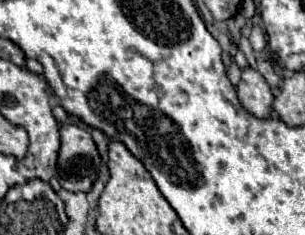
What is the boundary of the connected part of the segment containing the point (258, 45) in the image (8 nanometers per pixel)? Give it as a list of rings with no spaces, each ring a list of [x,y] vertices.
[[[252,27],[250,43],[252,43],[252,49],[254,49],[256,53],[260,53],[260,51],[266,47],[266,39],[264,39],[264,33],[262,33],[260,27]]]

